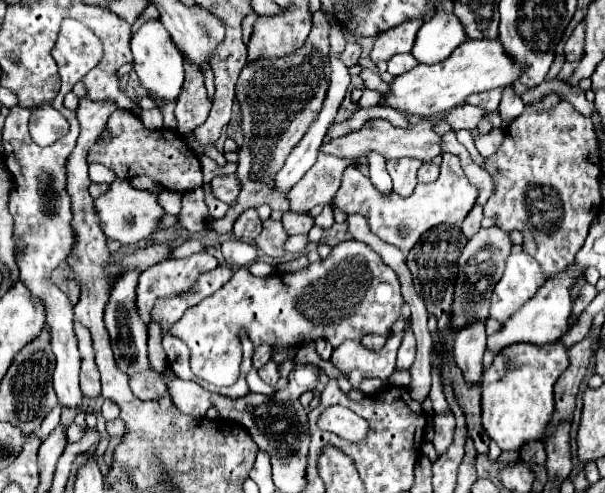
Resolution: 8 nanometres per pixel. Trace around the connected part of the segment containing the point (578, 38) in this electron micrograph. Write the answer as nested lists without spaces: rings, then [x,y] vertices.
[[[586,19],[578,23],[574,33],[566,41],[566,47],[564,47],[566,61],[578,61],[584,55],[584,35],[586,35]]]

